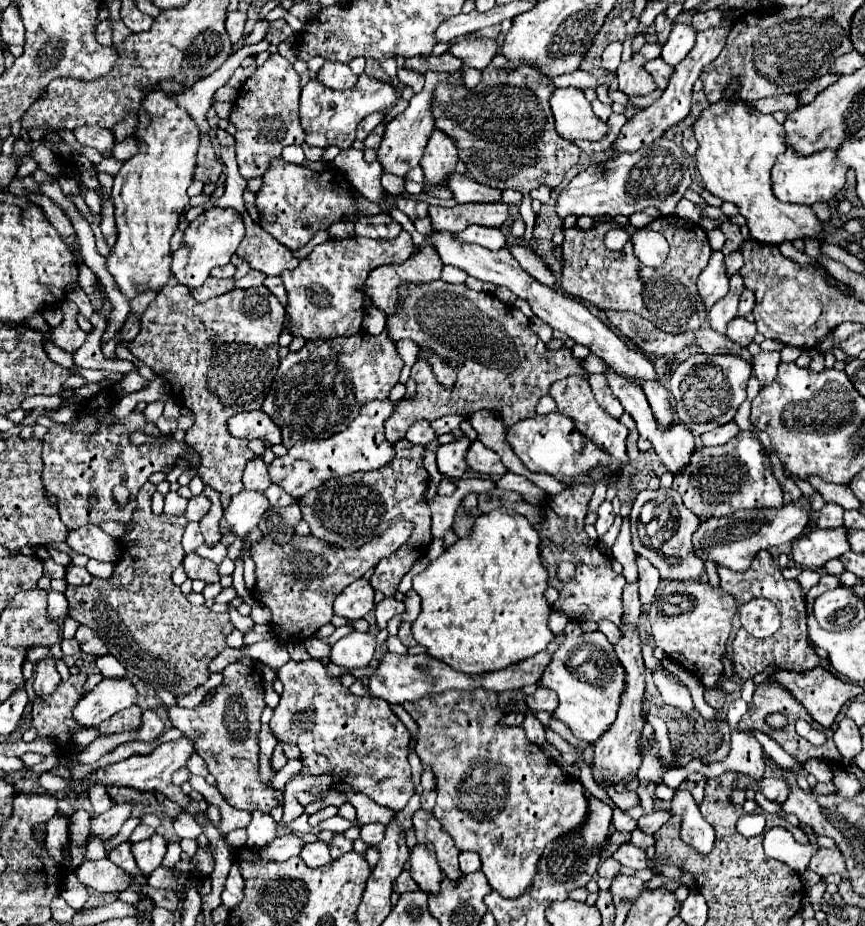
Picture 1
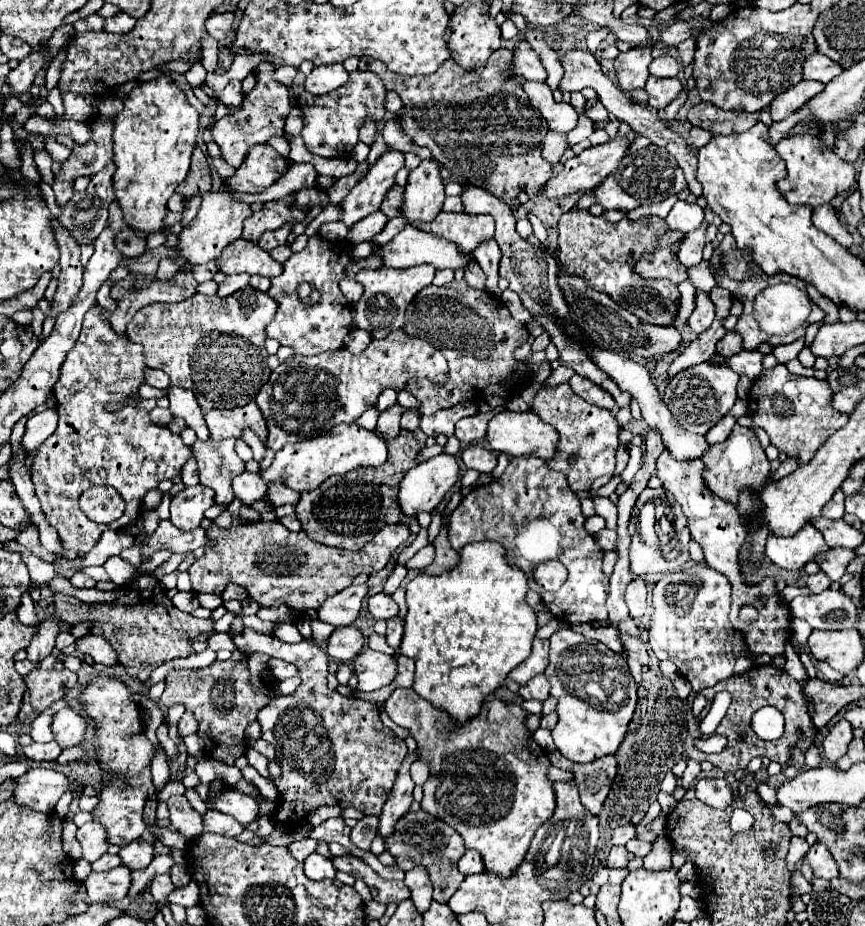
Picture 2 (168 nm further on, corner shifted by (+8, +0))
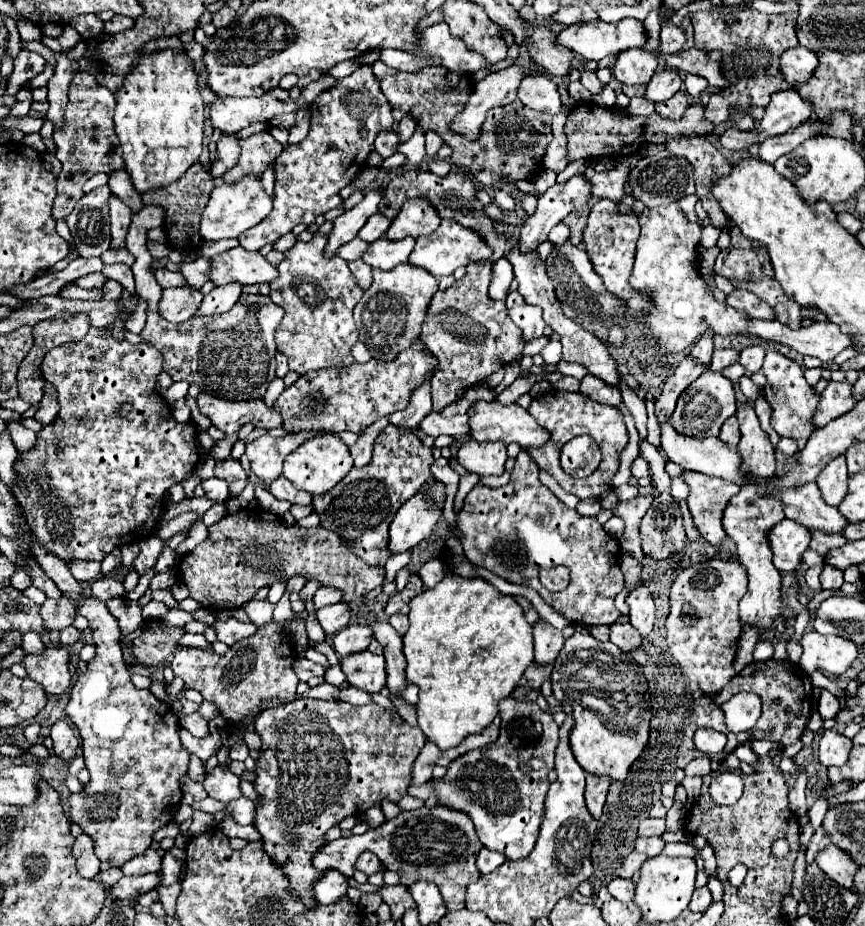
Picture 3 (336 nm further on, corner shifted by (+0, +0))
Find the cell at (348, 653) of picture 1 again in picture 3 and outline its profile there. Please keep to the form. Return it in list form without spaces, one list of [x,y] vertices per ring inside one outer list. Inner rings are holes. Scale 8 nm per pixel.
[[[352,623],[334,635],[332,645],[340,657],[346,657],[358,651],[366,651],[370,641],[372,641],[372,629],[368,625]]]

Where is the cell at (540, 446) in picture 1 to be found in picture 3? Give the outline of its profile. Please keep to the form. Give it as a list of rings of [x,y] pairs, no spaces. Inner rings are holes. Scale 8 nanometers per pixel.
[[[476,401],[470,409],[468,409],[468,425],[470,425],[470,437],[474,441],[504,441],[506,445],[510,443],[518,443],[520,447],[540,447],[548,441],[548,431],[544,427],[540,427],[534,417],[522,409],[520,405],[502,405],[498,401],[486,403],[486,401]]]

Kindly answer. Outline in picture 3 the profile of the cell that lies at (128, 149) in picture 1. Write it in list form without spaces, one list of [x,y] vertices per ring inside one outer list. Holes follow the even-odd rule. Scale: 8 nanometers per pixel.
[[[108,185],[86,193],[76,209],[66,217],[78,253],[82,257],[100,257],[110,247],[108,221]]]

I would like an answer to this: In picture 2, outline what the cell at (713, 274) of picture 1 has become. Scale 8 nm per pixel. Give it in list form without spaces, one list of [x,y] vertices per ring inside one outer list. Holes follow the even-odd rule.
[[[696,291],[696,297],[694,297],[694,311],[688,319],[688,325],[694,333],[700,333],[704,329],[708,329],[708,325],[712,323],[712,317],[714,317],[714,303],[710,301],[710,295],[704,293],[704,291]]]

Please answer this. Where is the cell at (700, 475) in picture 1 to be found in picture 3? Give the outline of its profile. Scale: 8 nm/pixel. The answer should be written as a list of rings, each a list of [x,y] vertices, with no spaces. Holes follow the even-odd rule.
[[[738,403],[736,417],[740,421],[742,439],[738,443],[740,453],[744,453],[744,465],[752,469],[752,477],[772,477],[774,473],[774,447],[768,433],[762,431],[760,421],[752,405]]]

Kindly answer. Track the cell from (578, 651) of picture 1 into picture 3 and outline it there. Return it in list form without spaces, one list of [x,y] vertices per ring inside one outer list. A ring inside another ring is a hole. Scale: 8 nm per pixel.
[[[574,633],[554,661],[552,695],[574,709],[576,725],[570,733],[570,747],[580,767],[622,783],[650,737],[652,705],[642,667],[610,641],[600,643],[590,633]]]

